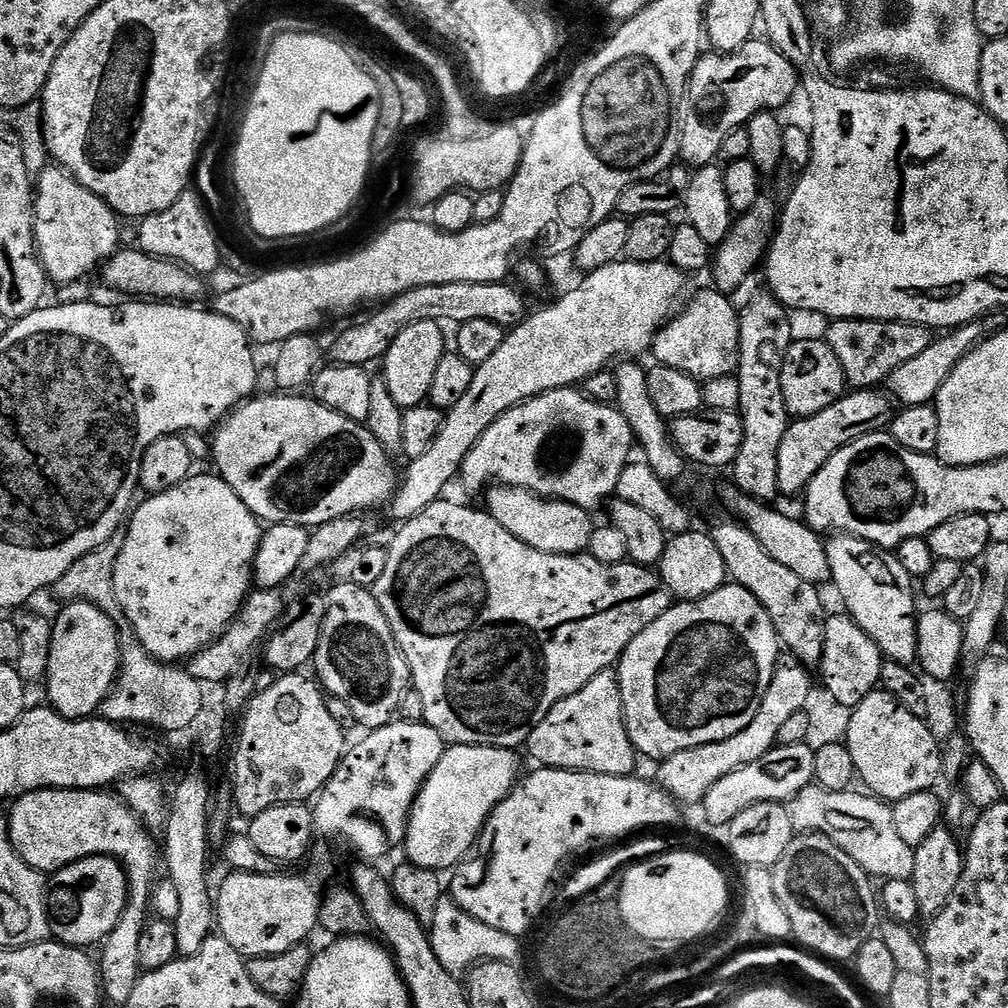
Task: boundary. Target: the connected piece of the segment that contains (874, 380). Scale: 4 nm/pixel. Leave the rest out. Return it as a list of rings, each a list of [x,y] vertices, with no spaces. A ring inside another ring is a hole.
[[[834,320],[827,326],[828,345],[844,371],[845,385],[852,390],[872,390],[883,385],[902,362],[922,354],[934,339],[933,329],[897,320]]]

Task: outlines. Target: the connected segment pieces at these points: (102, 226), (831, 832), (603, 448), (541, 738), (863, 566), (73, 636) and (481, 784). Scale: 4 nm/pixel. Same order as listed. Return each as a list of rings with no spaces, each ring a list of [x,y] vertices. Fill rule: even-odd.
[[[48,166],[35,177],[32,229],[40,265],[53,285],[87,277],[121,247],[120,224],[112,207],[98,194],[86,190],[59,166]]]
[[[819,786],[804,788],[786,804],[793,829],[800,834],[819,832],[829,836],[834,843],[844,847],[846,854],[850,854],[869,877],[910,880],[915,854],[894,831],[891,807],[871,794],[856,791],[831,792]]]
[[[579,387],[559,388],[525,400],[501,414],[466,454],[458,480],[464,483],[468,492],[483,493],[486,486],[495,482],[512,488],[525,488],[536,496],[545,496],[547,500],[565,500],[579,508],[595,510],[604,499],[607,501],[615,493],[618,474],[629,463],[631,456],[628,455],[632,448],[632,427],[619,408],[592,399]]]
[[[615,671],[599,672],[578,694],[561,698],[542,719],[535,721],[528,735],[526,751],[546,768],[567,768],[570,772],[604,772],[607,776],[630,776],[637,771],[638,753],[632,747],[624,725],[620,687]]]
[[[833,535],[826,547],[832,571],[830,584],[841,595],[847,615],[880,647],[880,655],[885,660],[915,665],[918,607],[912,597],[913,577],[902,570],[891,551],[878,548],[857,536]]]
[[[68,602],[52,620],[47,703],[68,720],[92,718],[108,696],[120,670],[120,634],[114,622],[93,604]]]
[[[454,744],[445,747],[438,766],[434,766],[434,770],[420,787],[420,793],[416,796],[414,806],[408,815],[408,832],[402,845],[403,851],[408,851],[407,859],[423,868],[455,869],[472,851],[484,823],[488,821],[488,816],[517,783],[516,755],[513,749],[491,748],[485,744]]]

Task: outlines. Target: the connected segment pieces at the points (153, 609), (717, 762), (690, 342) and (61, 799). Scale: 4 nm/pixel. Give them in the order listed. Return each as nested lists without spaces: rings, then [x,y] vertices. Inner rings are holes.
[[[193,474],[170,490],[149,495],[143,504],[134,508],[130,519],[127,521],[126,531],[123,533],[123,536],[125,535],[124,541],[118,544],[116,561],[112,571],[114,594],[118,598],[118,606],[122,606],[126,618],[138,638],[138,642],[142,642],[142,646],[155,660],[163,660],[165,664],[187,661],[202,649],[208,648],[232,625],[236,615],[240,612],[240,605],[247,600],[249,591],[254,584],[256,552],[260,548],[262,535],[261,521],[257,520],[255,514],[248,509],[246,502],[242,502],[242,498],[238,498],[238,494],[234,494],[234,490],[230,490],[230,486],[225,480],[221,480],[219,475],[211,475],[199,476],[199,474]]]
[[[788,658],[785,664],[784,661],[777,663],[772,680],[764,689],[764,695],[760,697],[752,714],[750,726],[746,726],[746,730],[738,730],[738,734],[722,742],[694,746],[690,750],[682,750],[678,754],[667,756],[666,759],[659,761],[657,768],[660,769],[657,770],[656,776],[654,775],[655,783],[677,804],[699,805],[710,790],[710,786],[718,782],[718,778],[726,778],[726,774],[762,758],[762,754],[777,747],[778,730],[782,730],[782,726],[788,719],[794,718],[794,714],[805,711],[804,703],[812,692],[808,676],[810,676],[809,671],[795,658]]]
[[[715,290],[700,292],[697,296],[695,293],[687,307],[677,312],[652,339],[650,356],[653,356],[653,361],[670,366],[670,370],[682,370],[701,382],[733,375],[736,359],[740,356],[740,313],[737,305],[728,300],[731,299],[725,293]]]
[[[43,788],[37,792],[27,792],[24,796],[15,797],[12,812],[7,813],[8,837],[16,853],[41,874],[55,874],[68,864],[85,860],[91,856],[113,856],[124,866],[128,875],[128,905],[124,908],[124,918],[118,926],[102,942],[98,956],[98,975],[102,981],[102,992],[112,999],[116,1006],[122,1006],[130,998],[132,987],[142,975],[138,958],[138,938],[142,938],[142,930],[146,917],[150,912],[150,897],[154,881],[157,879],[158,844],[152,841],[147,832],[145,821],[137,816],[119,795],[108,790],[85,790],[82,788]]]

